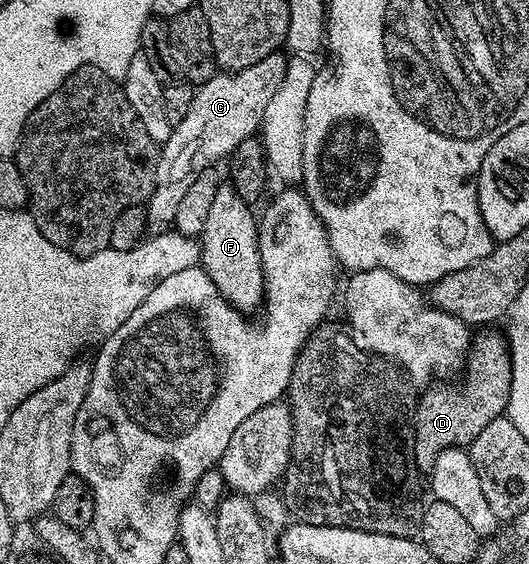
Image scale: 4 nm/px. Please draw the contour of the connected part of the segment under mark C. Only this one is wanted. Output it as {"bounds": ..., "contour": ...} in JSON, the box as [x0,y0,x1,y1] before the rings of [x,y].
{"bounds":[146,51,289,234],"contour":[[[283,51],[270,54],[254,66],[246,66],[241,72],[220,72],[211,76],[205,84],[199,85],[193,91],[190,110],[186,110],[186,118],[182,122],[174,125],[170,138],[160,148],[158,158],[158,170],[156,171],[156,185],[152,191],[152,196],[146,201],[146,211],[148,213],[147,231],[152,234],[169,231],[176,223],[178,214],[178,202],[182,202],[182,197],[186,195],[186,190],[190,187],[190,182],[198,178],[202,170],[219,165],[225,158],[231,157],[233,150],[246,138],[257,135],[262,114],[266,114],[266,105],[270,98],[282,86],[282,78],[286,78],[286,68],[289,57]]]}

